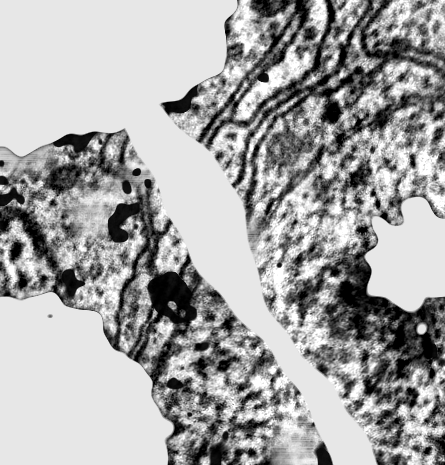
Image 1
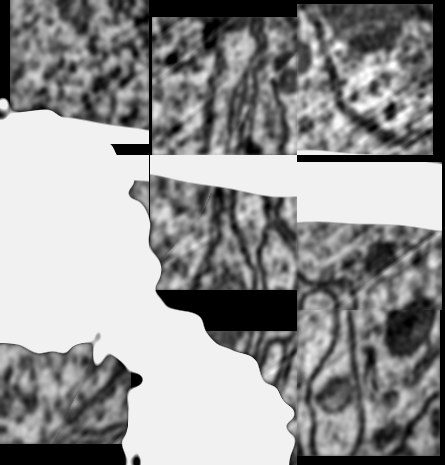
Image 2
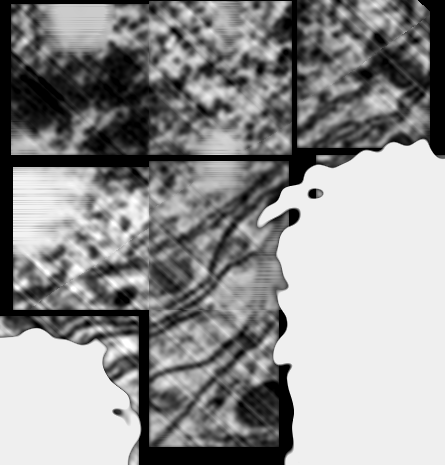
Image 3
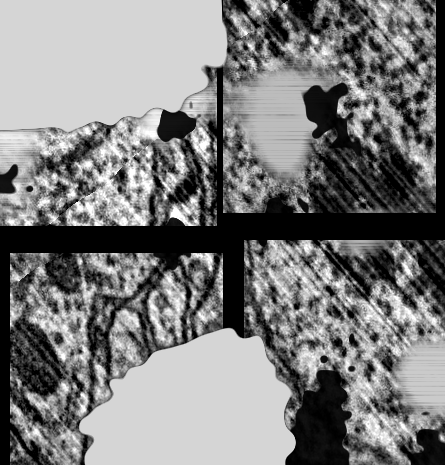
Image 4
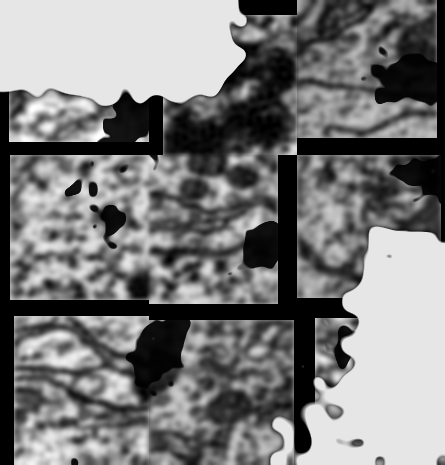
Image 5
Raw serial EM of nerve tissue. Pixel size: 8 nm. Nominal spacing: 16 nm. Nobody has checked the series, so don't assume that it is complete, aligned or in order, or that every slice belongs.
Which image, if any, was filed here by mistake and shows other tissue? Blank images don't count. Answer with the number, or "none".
none

